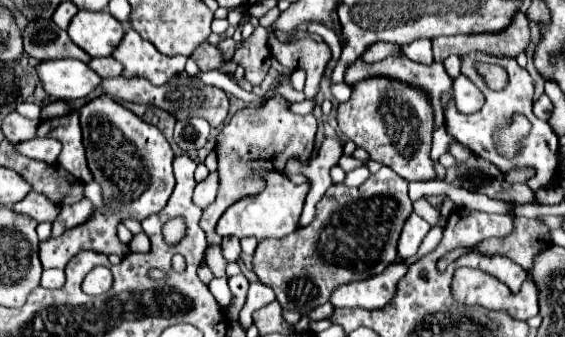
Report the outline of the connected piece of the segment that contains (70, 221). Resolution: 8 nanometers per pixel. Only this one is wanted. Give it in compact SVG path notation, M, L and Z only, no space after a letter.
M82 199L82 203L74 203L70 207L62 207L58 219L52 223L52 237L60 237L64 231L84 225L94 215L94 205L88 199Z

